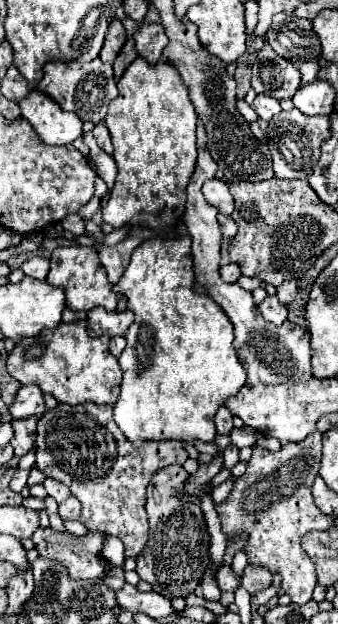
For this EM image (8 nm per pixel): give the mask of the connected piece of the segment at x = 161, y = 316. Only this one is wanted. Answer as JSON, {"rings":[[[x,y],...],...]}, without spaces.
{"rings":[[[188,236],[176,240],[152,238],[138,248],[140,250],[132,254],[130,266],[126,268],[118,286],[114,286],[114,292],[126,296],[128,310],[132,310],[136,316],[134,324],[124,336],[128,344],[118,358],[122,384],[118,402],[114,404],[114,422],[134,446],[158,440],[214,442],[216,410],[226,404],[230,396],[238,394],[246,382],[246,372],[238,362],[236,350],[232,346],[234,334],[230,320],[222,308],[210,300],[210,296],[192,290],[194,268]]]}

